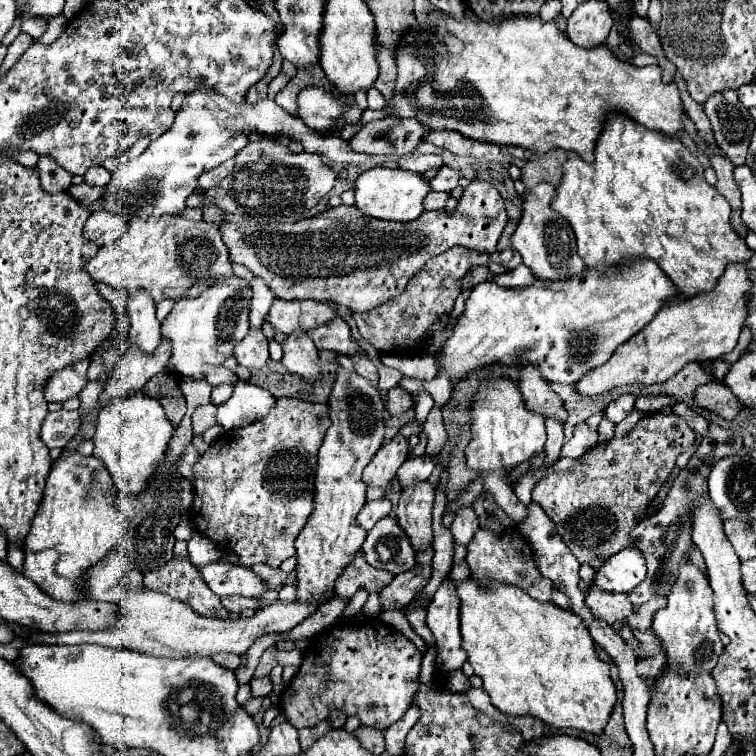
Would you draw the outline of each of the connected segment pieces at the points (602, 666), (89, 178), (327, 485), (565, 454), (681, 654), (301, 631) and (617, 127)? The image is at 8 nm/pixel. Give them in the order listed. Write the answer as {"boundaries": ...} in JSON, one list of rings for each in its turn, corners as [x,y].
{"boundaries":[[[[471,576],[467,580],[463,580],[463,582],[455,582],[455,590],[457,590],[457,596],[461,600],[463,650],[469,656],[469,662],[471,662],[471,666],[475,670],[475,676],[479,676],[483,680],[483,690],[489,694],[495,708],[501,708],[505,714],[529,714],[529,716],[541,718],[547,726],[553,726],[553,728],[577,728],[577,730],[583,730],[583,732],[593,732],[593,734],[603,732],[603,728],[605,728],[605,724],[609,720],[609,714],[613,710],[613,704],[615,704],[615,684],[609,678],[609,664],[597,658],[595,644],[593,644],[587,628],[581,624],[581,620],[573,612],[563,610],[563,608],[559,608],[559,606],[555,606],[551,602],[537,602],[537,600],[529,598],[529,594],[525,594],[525,590],[521,590],[519,586],[513,586],[513,584],[505,586],[501,582],[481,584]]],[[[103,166],[89,168],[87,174],[85,174],[85,184],[89,184],[89,186],[101,186],[101,188],[105,188],[109,182],[111,182],[111,174]]],[[[337,368],[337,380],[329,396],[331,428],[319,448],[313,514],[295,540],[297,548],[297,598],[309,602],[331,596],[333,582],[351,558],[361,550],[367,532],[357,526],[357,512],[367,502],[367,488],[361,480],[363,468],[381,448],[385,438],[385,404],[377,388],[357,372]]],[[[581,422],[575,426],[571,440],[563,444],[561,458],[579,458],[581,454],[585,454],[595,444],[597,444],[597,432],[593,428],[589,428],[587,422]]],[[[681,562],[677,580],[669,590],[667,600],[667,608],[655,614],[651,626],[653,632],[661,638],[661,644],[667,652],[667,662],[683,666],[693,674],[711,672],[717,664],[717,658],[723,652],[723,644],[719,640],[717,618],[713,610],[713,590],[709,586],[709,578],[693,562]]],[[[333,596],[329,602],[321,604],[319,610],[317,610],[313,616],[309,616],[307,620],[303,620],[303,622],[301,622],[299,626],[295,626],[291,632],[283,634],[283,638],[287,638],[287,640],[299,640],[299,638],[311,638],[311,636],[319,634],[321,630],[333,626],[333,624],[341,618],[345,606],[347,606],[347,604],[345,604],[345,598]]],[[[617,110],[605,112],[603,130],[595,144],[595,164],[585,162],[577,152],[567,152],[553,208],[571,222],[579,246],[577,250],[587,266],[613,266],[633,256],[653,258],[685,296],[711,290],[729,262],[743,262],[753,254],[745,240],[731,230],[731,208],[727,200],[705,182],[703,166],[697,156],[693,156],[677,136],[647,130]]]]}

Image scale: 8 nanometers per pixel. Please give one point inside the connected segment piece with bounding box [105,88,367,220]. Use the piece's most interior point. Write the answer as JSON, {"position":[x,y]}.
{"position":[208,129]}

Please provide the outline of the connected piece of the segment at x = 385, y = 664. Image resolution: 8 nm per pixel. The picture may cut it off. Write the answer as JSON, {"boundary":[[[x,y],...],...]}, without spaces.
{"boundary":[[[363,618],[357,622],[343,622],[335,628],[329,628],[309,640],[309,646],[303,652],[303,664],[291,680],[291,684],[281,694],[281,708],[285,718],[297,728],[313,728],[323,722],[331,710],[343,710],[347,716],[357,716],[363,726],[373,726],[377,730],[387,730],[393,722],[403,718],[407,708],[413,702],[415,692],[419,690],[419,670],[421,670],[421,652],[417,646],[405,638],[401,632],[391,628],[379,618]]]}

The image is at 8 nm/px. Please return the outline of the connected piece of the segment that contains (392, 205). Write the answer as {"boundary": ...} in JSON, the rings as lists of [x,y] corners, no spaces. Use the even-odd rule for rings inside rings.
{"boundary":[[[371,168],[359,174],[355,182],[355,206],[373,218],[411,222],[425,212],[425,196],[431,192],[429,180],[423,174],[411,174],[401,168]]]}

